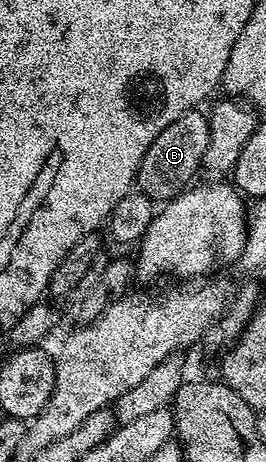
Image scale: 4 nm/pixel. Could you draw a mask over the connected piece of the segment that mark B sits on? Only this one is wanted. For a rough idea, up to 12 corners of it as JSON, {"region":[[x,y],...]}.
{"region":[[198,108],[145,151],[138,192],[172,201],[196,180],[209,147]]}

